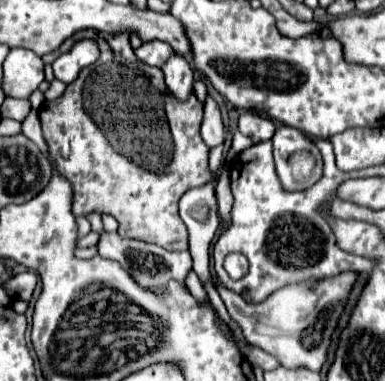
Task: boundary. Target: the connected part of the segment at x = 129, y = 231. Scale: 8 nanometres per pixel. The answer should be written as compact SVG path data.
M81 31L63 41L59 51L45 55L45 63L53 63L59 55L71 51L71 47L85 37L99 37L105 47L111 49L111 59L97 59L89 67L81 69L79 77L67 85L65 93L57 101L43 103L39 119L43 125L43 137L49 147L49 157L55 161L57 173L67 177L73 185L73 215L85 217L89 213L111 215L119 223L119 235L145 243L159 245L167 251L188 250L188 232L177 213L179 197L193 187L205 185L213 179L207 167L209 147L205 145L199 129L203 117L203 105L191 97L189 101L177 101L163 83L161 69L153 69L133 57L129 37L107 37L91 31Z

